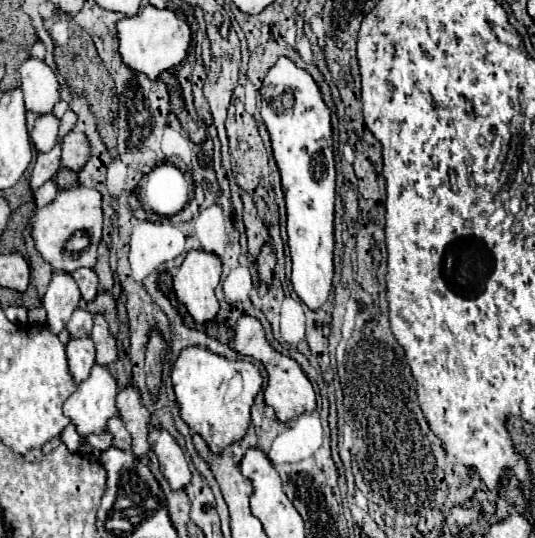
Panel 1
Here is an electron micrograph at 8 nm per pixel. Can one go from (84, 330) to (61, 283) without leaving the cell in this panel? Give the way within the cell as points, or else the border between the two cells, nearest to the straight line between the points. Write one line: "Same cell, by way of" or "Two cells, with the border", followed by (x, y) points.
Two cells, with the border (67, 329), (68, 322), (70, 321), (72, 314), (76, 311), (76, 308), (79, 307)

